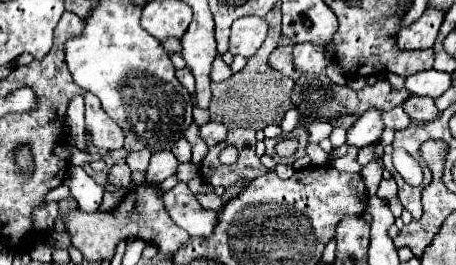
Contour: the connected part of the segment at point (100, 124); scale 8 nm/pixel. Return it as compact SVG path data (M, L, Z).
M92 93L84 95L86 101L86 129L88 143L98 149L122 149L124 133L122 129L104 113L98 97Z

